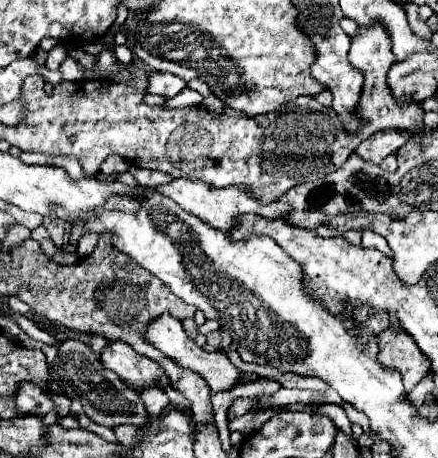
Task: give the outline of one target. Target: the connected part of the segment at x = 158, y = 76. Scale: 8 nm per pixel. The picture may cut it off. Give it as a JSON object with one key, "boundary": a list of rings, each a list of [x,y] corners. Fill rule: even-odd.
{"boundary":[[[146,72],[150,76],[148,80],[148,92],[162,94],[166,98],[174,98],[178,92],[186,88],[186,82],[170,72]]]}

